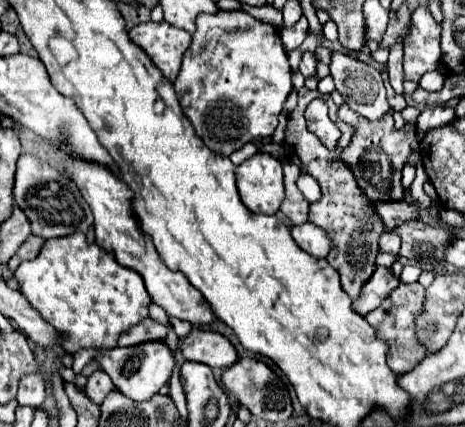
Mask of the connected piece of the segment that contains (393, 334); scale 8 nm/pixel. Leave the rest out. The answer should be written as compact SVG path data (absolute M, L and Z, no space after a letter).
M416 281L416 283L400 283L384 301L380 307L370 311L364 319L376 329L378 337L386 341L388 345L388 365L390 369L400 375L410 371L418 361L426 357L426 345L418 341L416 335L416 317L422 315L426 303L426 289Z

